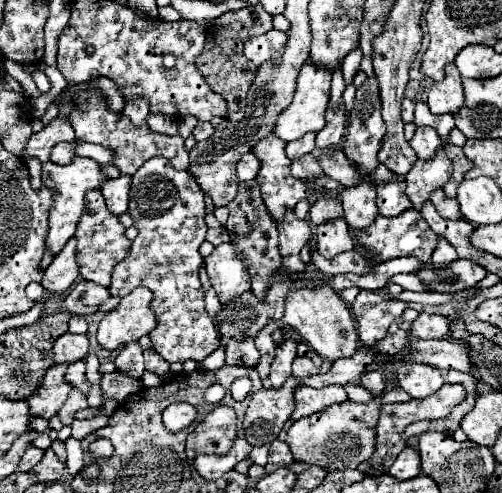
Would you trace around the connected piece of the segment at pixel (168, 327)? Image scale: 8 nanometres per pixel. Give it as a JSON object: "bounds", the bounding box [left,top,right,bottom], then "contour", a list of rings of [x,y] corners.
{"bounds":[107,157,221,363],"contour":[[[153,157],[133,175],[129,213],[139,235],[127,257],[113,269],[107,291],[111,297],[125,297],[135,287],[147,287],[153,293],[151,309],[157,319],[157,327],[149,333],[151,349],[169,363],[185,363],[187,359],[201,363],[221,347],[219,333],[205,311],[203,289],[197,275],[203,265],[199,245],[205,241],[207,233],[203,221],[203,193],[189,171],[177,171],[165,157]]]}

